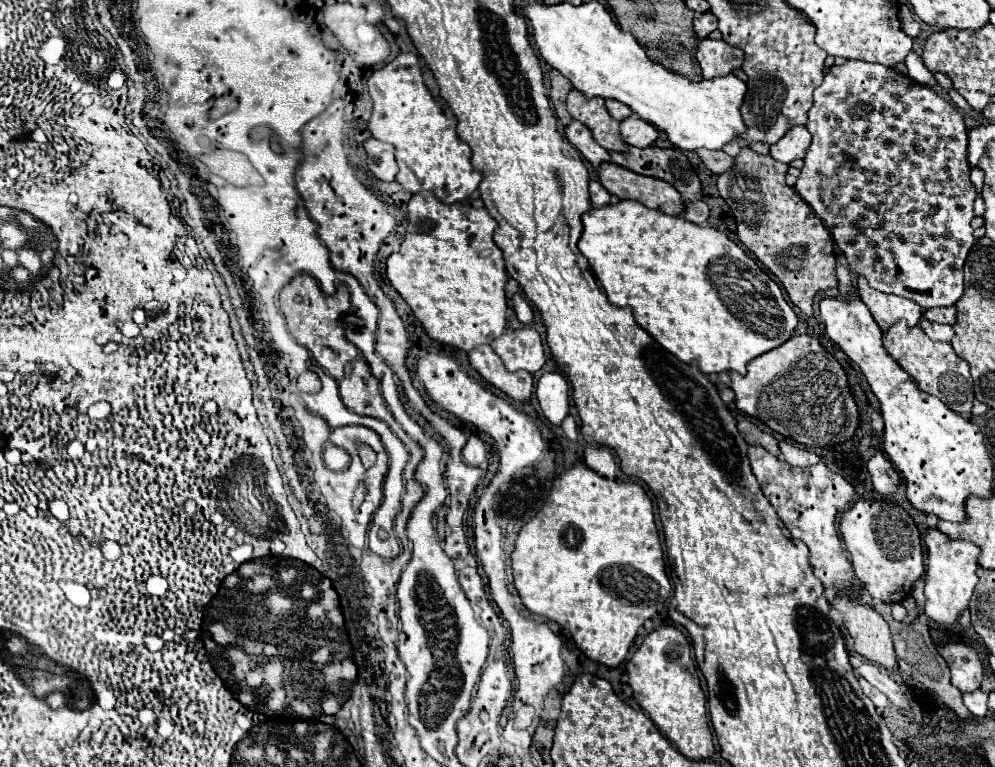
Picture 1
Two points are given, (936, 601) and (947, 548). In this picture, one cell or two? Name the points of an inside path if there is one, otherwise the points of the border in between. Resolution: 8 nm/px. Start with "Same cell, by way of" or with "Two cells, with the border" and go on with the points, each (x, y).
Same cell, by way of (939, 602)

